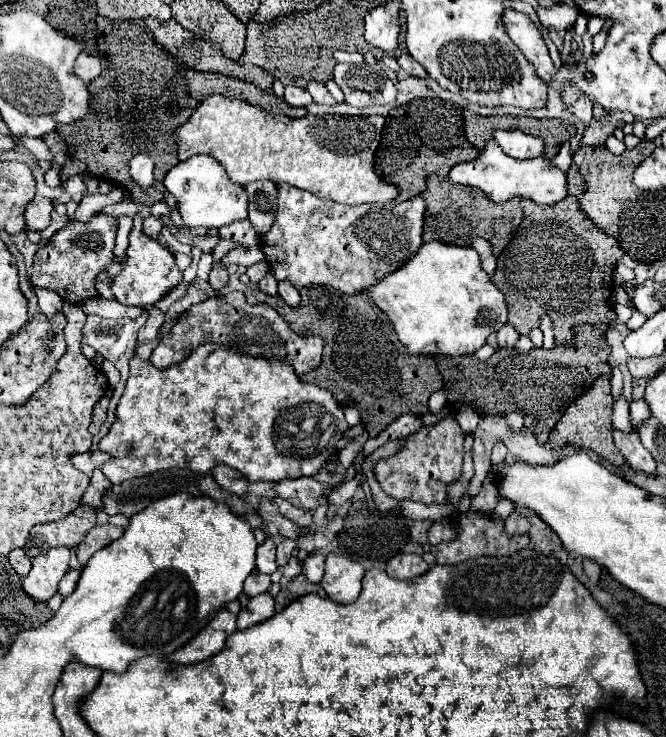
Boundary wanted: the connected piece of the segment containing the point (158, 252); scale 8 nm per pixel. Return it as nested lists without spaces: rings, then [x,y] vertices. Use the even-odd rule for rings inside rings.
[[[135,216],[133,218],[133,230],[129,234],[129,248],[127,248],[127,258],[125,258],[125,266],[121,270],[119,276],[113,278],[111,290],[115,294],[115,300],[125,304],[125,306],[147,306],[147,304],[157,304],[167,290],[171,290],[173,286],[177,286],[181,282],[183,272],[177,268],[173,254],[169,250],[165,250],[159,242],[155,242],[153,238],[149,238],[143,230],[141,230],[143,218]]]

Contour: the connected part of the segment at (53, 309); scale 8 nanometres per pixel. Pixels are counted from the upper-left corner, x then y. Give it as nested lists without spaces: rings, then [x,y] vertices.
[[[35,288],[35,294],[38,298],[39,306],[47,318],[51,318],[57,312],[61,312],[64,300],[61,300],[55,292],[51,292],[46,288]]]

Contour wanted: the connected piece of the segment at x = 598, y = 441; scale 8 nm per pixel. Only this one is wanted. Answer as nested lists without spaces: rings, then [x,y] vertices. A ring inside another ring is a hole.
[[[599,376],[599,380],[595,380],[595,384],[589,388],[589,392],[585,392],[579,400],[575,400],[567,408],[567,412],[561,416],[561,420],[557,422],[557,426],[553,428],[553,432],[549,436],[551,448],[561,448],[563,444],[585,448],[585,450],[595,452],[597,456],[601,456],[609,464],[623,468],[623,464],[625,464],[623,454],[615,448],[615,442],[613,442],[611,406],[613,406],[613,396],[611,396],[609,376]]]

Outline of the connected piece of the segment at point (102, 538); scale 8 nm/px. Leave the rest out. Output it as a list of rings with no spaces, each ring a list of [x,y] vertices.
[[[107,524],[107,526],[95,526],[91,528],[91,532],[87,532],[85,540],[77,546],[77,560],[81,566],[87,564],[87,560],[101,548],[105,548],[107,544],[111,544],[113,540],[117,540],[123,534],[123,528]]]

